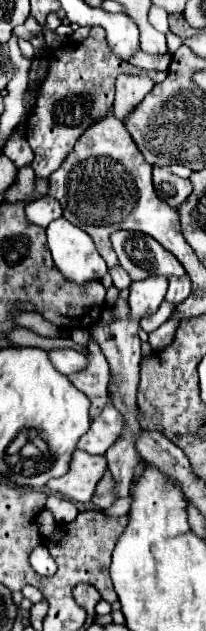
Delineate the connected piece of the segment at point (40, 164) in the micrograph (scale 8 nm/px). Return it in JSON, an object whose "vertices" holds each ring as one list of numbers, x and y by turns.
{"vertices":[[92,26,88,38,80,44,64,44,62,48,46,50,46,62,46,76,36,90,36,110,32,108,32,114,26,118,28,144,36,154,32,168,38,178,48,178,72,152,80,134,110,114,114,100,114,82,120,74,148,76,154,78,154,82,166,78,166,72,144,72,116,58,110,52,104,38,104,28,100,26]]}

